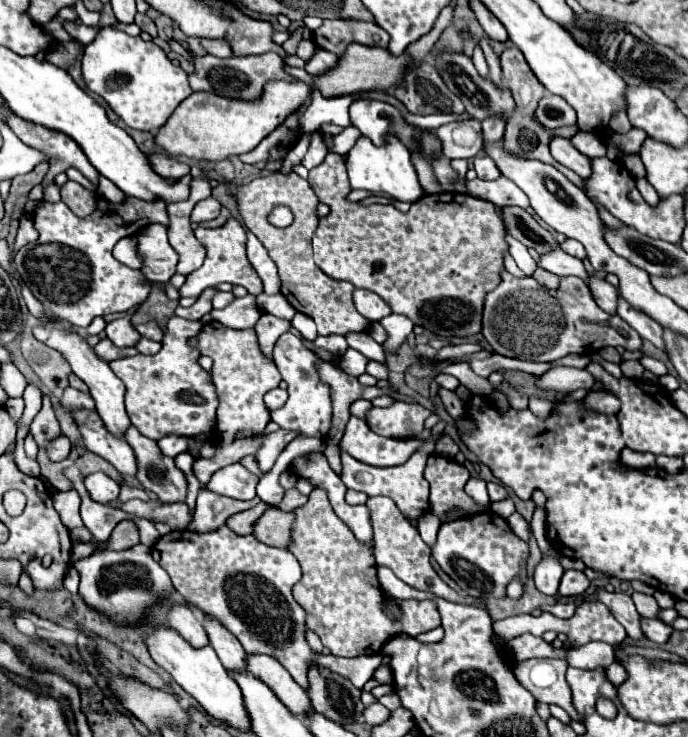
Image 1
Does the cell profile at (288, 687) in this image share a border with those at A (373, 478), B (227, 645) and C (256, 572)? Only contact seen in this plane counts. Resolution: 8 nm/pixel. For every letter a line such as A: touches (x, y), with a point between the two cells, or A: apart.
A: apart
B: touches (246, 662)
C: touches (282, 665)

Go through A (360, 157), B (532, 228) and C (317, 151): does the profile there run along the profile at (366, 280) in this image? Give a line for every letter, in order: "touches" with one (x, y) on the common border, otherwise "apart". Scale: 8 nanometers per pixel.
A: touches (346, 167)
B: touches (502, 221)
C: touches (321, 161)

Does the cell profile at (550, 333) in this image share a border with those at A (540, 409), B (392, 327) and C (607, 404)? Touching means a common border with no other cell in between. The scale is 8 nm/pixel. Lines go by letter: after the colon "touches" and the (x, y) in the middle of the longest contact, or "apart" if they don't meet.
A: apart
B: apart
C: apart

